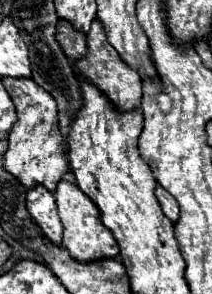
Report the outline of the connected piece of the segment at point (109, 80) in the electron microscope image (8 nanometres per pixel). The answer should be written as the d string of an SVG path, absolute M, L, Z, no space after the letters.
M98 19L92 21L92 27L90 27L90 33L88 33L88 53L76 61L76 71L90 79L106 97L110 97L110 101L114 103L116 109L120 111L128 111L128 109L134 109L134 107L140 107L140 99L142 99L142 79L138 75L136 69L132 69L130 65L126 65L118 51L108 43L106 39L106 33L104 33L104 27Z

